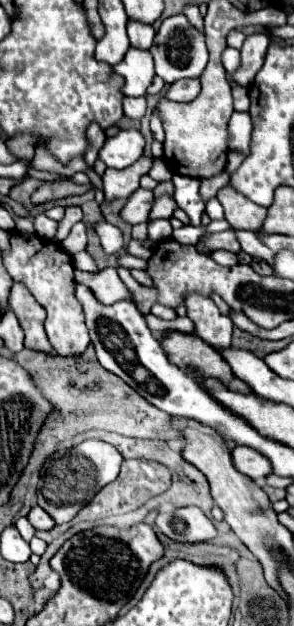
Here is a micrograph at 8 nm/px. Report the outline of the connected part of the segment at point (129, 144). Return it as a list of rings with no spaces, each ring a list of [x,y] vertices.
[[[129,128],[129,130],[119,130],[113,138],[107,138],[103,148],[99,150],[99,158],[109,166],[109,168],[127,168],[135,164],[145,148],[145,138],[139,130]]]

